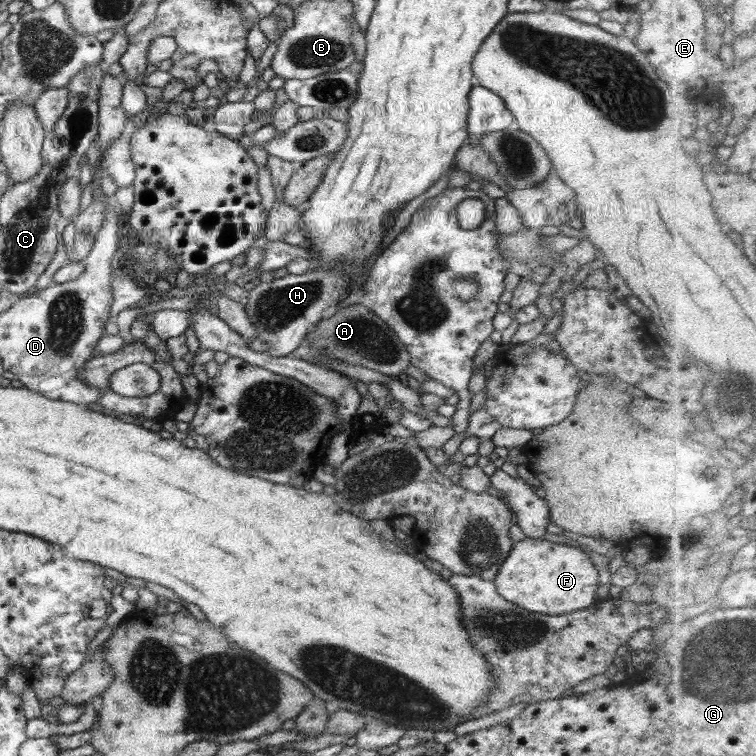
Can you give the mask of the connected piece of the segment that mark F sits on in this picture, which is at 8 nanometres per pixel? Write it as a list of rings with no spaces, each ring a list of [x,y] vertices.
[[[544,539],[516,542],[501,564],[493,583],[500,596],[533,613],[558,616],[598,603],[598,570],[582,549],[554,544]]]

